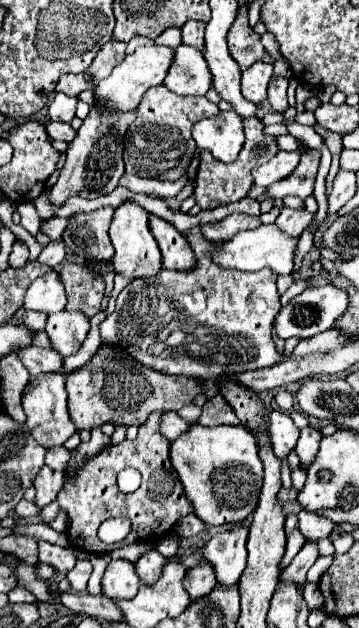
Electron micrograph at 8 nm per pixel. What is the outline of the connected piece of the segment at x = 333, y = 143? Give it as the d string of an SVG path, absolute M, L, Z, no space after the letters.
M318 123L315 125L315 131L319 135L321 135L321 137L323 138L325 144L327 145L327 147L332 155L331 167L330 167L329 173L325 179L325 185L327 188L326 194L328 197L330 192L332 191L333 180L336 176L336 173L340 169L339 158L340 158L340 153L343 149L343 145L342 145L343 136L341 136L341 134L337 134L335 132L331 132L327 129L323 128Z

